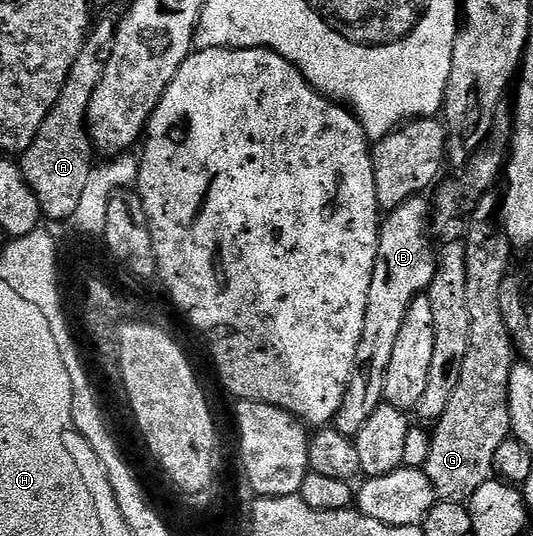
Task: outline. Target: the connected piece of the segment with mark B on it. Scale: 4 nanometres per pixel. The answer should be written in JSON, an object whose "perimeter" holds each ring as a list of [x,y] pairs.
{"perimeter":[[[417,196],[406,200],[406,204],[402,204],[397,210],[391,211],[380,223],[380,243],[378,244],[378,256],[376,257],[376,263],[374,264],[374,276],[370,280],[370,296],[366,300],[366,320],[362,324],[362,340],[358,344],[358,352],[356,353],[356,359],[354,360],[354,368],[352,369],[352,375],[348,381],[348,387],[346,388],[346,396],[342,400],[340,405],[340,411],[336,413],[334,419],[334,429],[338,432],[345,434],[347,438],[355,439],[358,432],[362,432],[362,424],[366,424],[366,420],[370,420],[370,415],[374,413],[374,408],[378,408],[384,402],[384,381],[386,380],[386,368],[390,368],[390,352],[394,352],[394,344],[398,340],[398,331],[402,328],[402,320],[406,320],[406,312],[410,308],[410,304],[414,304],[414,300],[421,297],[427,291],[430,280],[434,280],[434,272],[436,271],[436,259],[437,255],[434,253],[434,246],[432,250],[432,242],[428,239],[428,230],[430,231],[430,202],[427,197]]]}

